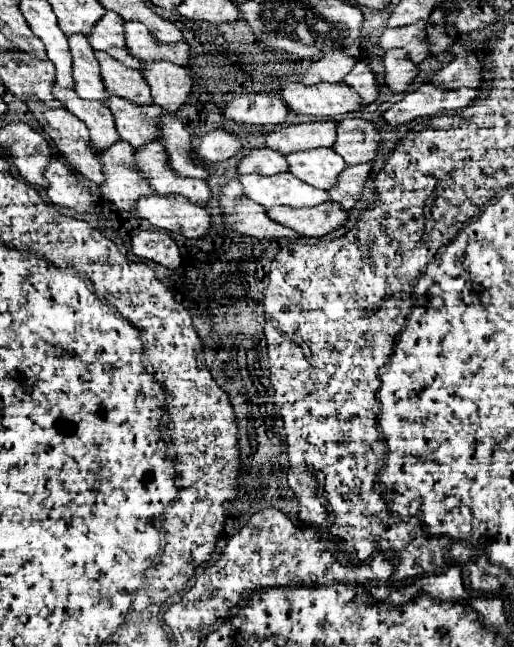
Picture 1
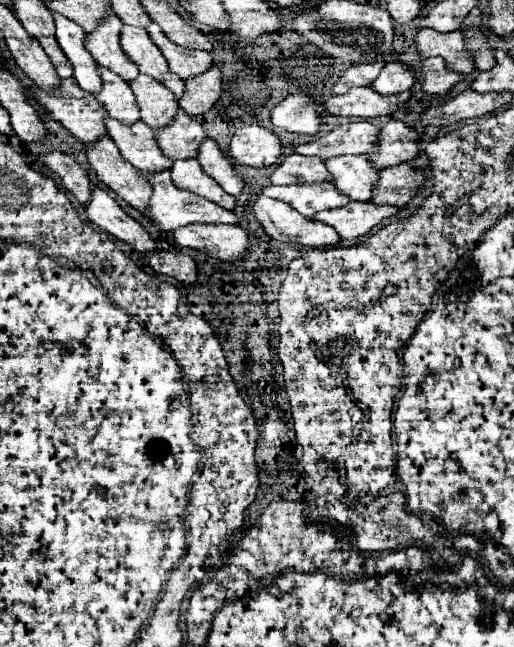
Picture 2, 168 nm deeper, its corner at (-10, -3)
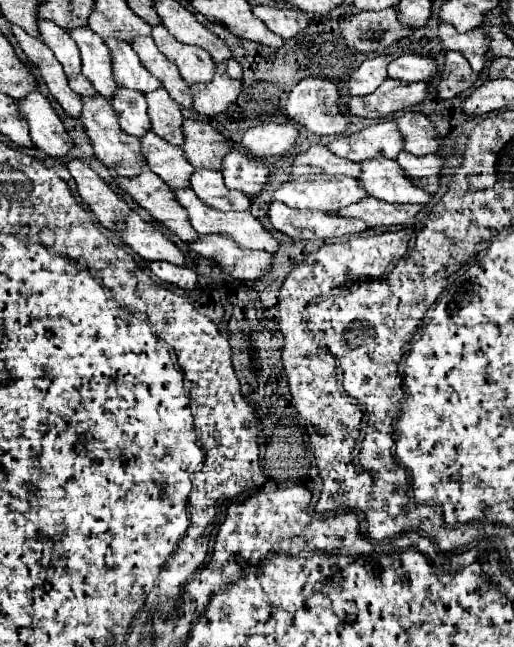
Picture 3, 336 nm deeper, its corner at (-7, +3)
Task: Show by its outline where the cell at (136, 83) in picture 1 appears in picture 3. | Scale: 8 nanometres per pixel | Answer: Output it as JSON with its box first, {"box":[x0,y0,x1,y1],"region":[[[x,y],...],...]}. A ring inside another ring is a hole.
{"box":[146,88,184,146],"region":[[[164,88],[146,94],[146,100],[148,100],[148,116],[152,120],[152,132],[172,146],[182,146],[184,116],[180,112],[180,106],[170,98],[170,94]]]}

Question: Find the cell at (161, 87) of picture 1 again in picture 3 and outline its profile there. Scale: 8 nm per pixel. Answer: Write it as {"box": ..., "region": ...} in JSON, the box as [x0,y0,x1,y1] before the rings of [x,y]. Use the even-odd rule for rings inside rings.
{"box":[192,60,242,116],"region":[[[236,60],[218,64],[214,80],[192,86],[194,110],[202,116],[222,114],[242,92],[242,66]]]}

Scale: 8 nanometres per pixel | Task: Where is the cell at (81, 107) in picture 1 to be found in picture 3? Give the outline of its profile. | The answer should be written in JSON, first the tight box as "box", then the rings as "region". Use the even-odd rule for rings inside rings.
{"box":[142,134,194,188],"region":[[[156,134],[142,136],[142,152],[152,172],[156,172],[170,188],[190,188],[190,176],[194,166],[184,158],[180,146],[170,146]]]}

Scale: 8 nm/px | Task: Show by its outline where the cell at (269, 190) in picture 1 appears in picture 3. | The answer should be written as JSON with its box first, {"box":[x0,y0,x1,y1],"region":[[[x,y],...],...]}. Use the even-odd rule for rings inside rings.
{"box":[274,176,366,212],"region":[[[332,176],[332,180],[292,180],[282,184],[274,198],[296,210],[338,212],[344,206],[366,198],[366,190],[356,178]]]}

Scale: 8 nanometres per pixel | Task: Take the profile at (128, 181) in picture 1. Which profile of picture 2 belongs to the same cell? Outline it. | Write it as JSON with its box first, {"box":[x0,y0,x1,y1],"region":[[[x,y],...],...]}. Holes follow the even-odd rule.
{"box":[145,170,237,230],"region":[[[161,170],[161,172],[145,172],[153,192],[147,204],[147,218],[159,226],[159,230],[175,230],[187,224],[237,224],[237,216],[225,208],[221,208],[215,202],[209,202],[193,192],[185,192],[175,188],[175,184],[171,182],[169,170]]]}

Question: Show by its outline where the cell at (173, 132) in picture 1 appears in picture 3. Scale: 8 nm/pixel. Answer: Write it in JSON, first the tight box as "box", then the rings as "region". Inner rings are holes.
{"box":[222,150,270,198],"region":[[[232,150],[224,158],[222,166],[224,166],[222,174],[224,174],[226,186],[232,190],[240,190],[252,198],[258,198],[266,182],[270,180],[270,170],[260,160],[240,150]]]}

